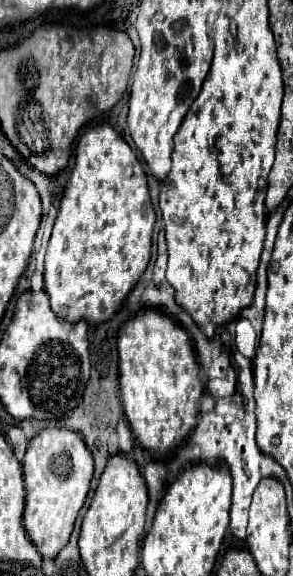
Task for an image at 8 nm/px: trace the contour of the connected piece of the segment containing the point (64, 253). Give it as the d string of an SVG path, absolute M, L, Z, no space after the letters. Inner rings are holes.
M103 124L103 126L97 126L97 128L89 128L87 132L83 132L83 136L79 138L77 148L75 148L75 168L71 172L71 178L69 178L67 186L65 186L65 192L63 192L63 198L61 198L61 210L59 210L57 220L55 220L53 234L51 234L51 240L49 240L49 248L47 248L47 254L45 254L45 292L49 294L53 312L59 318L67 320L67 322L85 320L85 322L91 322L91 324L101 324L101 322L111 320L115 316L115 312L123 306L123 302L127 300L129 292L133 290L133 286L137 284L137 280L141 278L141 274L145 272L145 268L149 264L153 224L155 224L155 212L153 212L149 190L147 190L147 176L143 172L143 166L141 166L139 158L131 150L131 146L109 124Z

